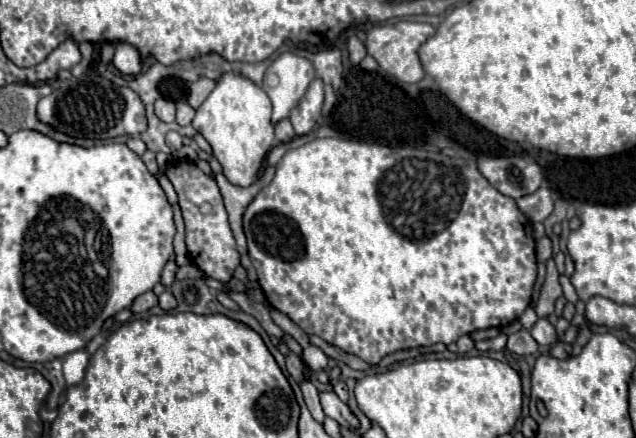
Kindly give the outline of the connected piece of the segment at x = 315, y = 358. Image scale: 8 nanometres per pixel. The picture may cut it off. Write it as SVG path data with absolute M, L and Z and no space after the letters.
M309 345L307 349L303 349L303 359L305 359L305 363L309 365L309 369L313 373L323 371L327 367L327 361L329 361L327 355L319 347L315 347L315 345Z

